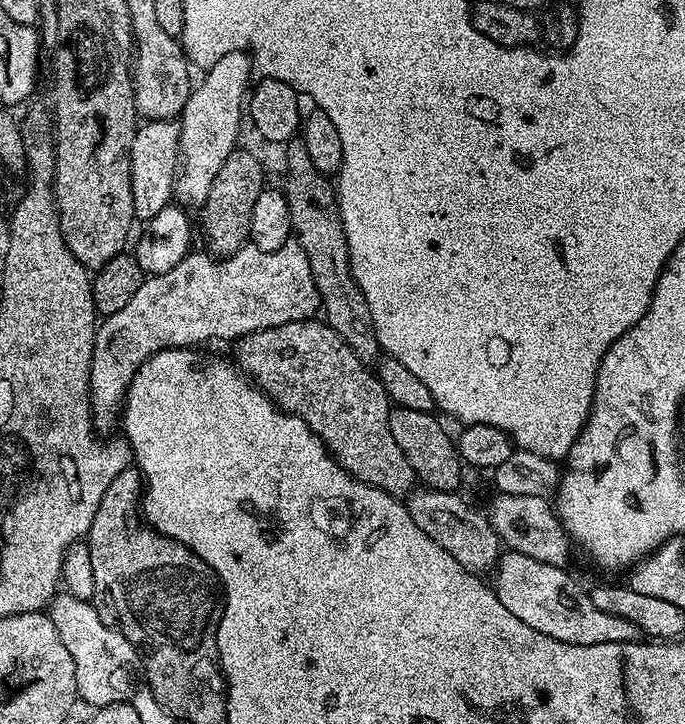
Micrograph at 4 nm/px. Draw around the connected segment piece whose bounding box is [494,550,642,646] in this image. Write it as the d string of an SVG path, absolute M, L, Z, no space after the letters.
M501 551L494 569L494 587L498 602L510 610L510 614L522 618L526 626L534 626L538 634L558 638L558 642L570 642L578 646L594 646L598 642L636 642L641 639L641 632L634 622L606 614L594 606L591 595L580 589L580 584L559 564L538 562L526 554Z

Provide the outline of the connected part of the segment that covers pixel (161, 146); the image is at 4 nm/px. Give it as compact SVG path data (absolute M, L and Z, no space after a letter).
M150 120L141 123L130 146L130 190L137 221L153 220L173 197L178 159L180 157L180 125L176 120Z

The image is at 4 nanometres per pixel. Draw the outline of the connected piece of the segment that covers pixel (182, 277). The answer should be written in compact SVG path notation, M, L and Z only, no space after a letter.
M290 238L286 243L274 251L260 251L257 247L251 244L245 244L231 255L220 258L213 258L209 253L196 252L196 250L189 252L184 258L178 262L177 266L166 271L164 274L147 275L140 283L138 290L134 292L133 297L130 298L121 310L116 311L114 314L105 317L96 328L96 337L94 338L94 350L92 351L92 369L88 375L88 394L90 397L90 413L94 421L95 427L108 428L112 424L112 419L117 419L118 413L121 411L124 403L124 397L128 391L128 383L131 382L137 369L144 360L155 352L160 352L163 348L190 348L193 346L200 346L203 340L229 340L235 341L241 336L248 333L257 332L260 329L270 329L274 326L285 325L286 322L302 321L311 319L319 309L319 296L317 288L313 284L313 275L310 274L309 259L304 256L299 243L295 239Z

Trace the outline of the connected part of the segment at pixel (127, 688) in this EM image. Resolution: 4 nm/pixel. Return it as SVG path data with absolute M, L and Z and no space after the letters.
M69 594L57 595L51 601L50 615L62 638L62 646L74 658L77 697L96 708L125 703L138 684L138 657L136 648L126 642L119 628L106 626L92 603Z

